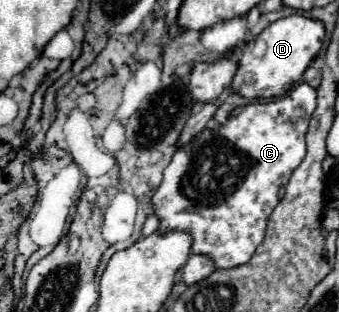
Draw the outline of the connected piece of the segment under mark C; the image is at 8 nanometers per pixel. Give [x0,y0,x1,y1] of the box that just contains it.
[153,84,317,268]

